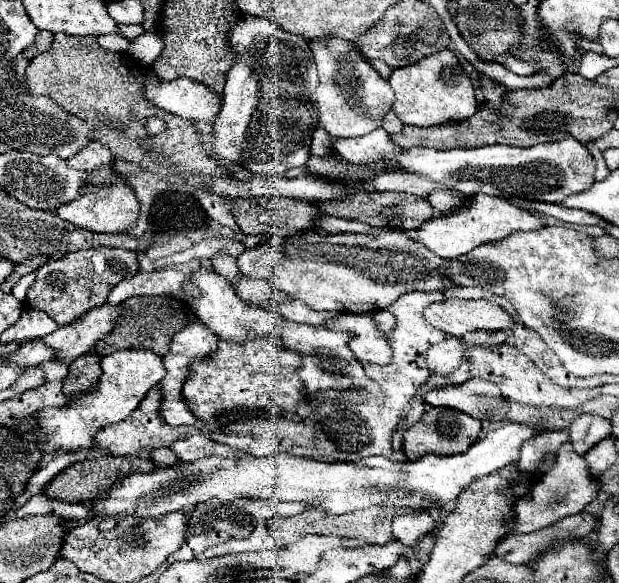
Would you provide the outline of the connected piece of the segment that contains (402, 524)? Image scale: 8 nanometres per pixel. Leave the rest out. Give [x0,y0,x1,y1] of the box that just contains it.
[392,512,436,554]

